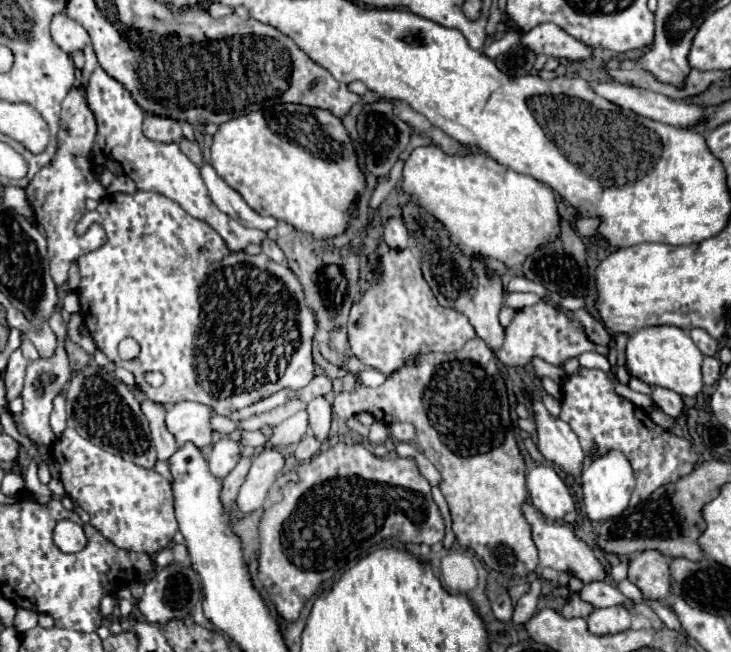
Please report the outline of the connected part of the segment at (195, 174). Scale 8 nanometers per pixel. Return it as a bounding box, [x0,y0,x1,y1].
[87,66,265,252]

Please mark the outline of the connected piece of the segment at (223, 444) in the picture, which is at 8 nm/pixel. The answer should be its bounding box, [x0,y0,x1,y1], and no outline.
[209,436,241,480]

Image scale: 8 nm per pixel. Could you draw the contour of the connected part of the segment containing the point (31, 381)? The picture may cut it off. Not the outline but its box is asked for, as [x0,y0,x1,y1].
[21,310,71,446]

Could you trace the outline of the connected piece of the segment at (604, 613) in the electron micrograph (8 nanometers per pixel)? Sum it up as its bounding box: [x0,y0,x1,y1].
[587,606,631,634]

